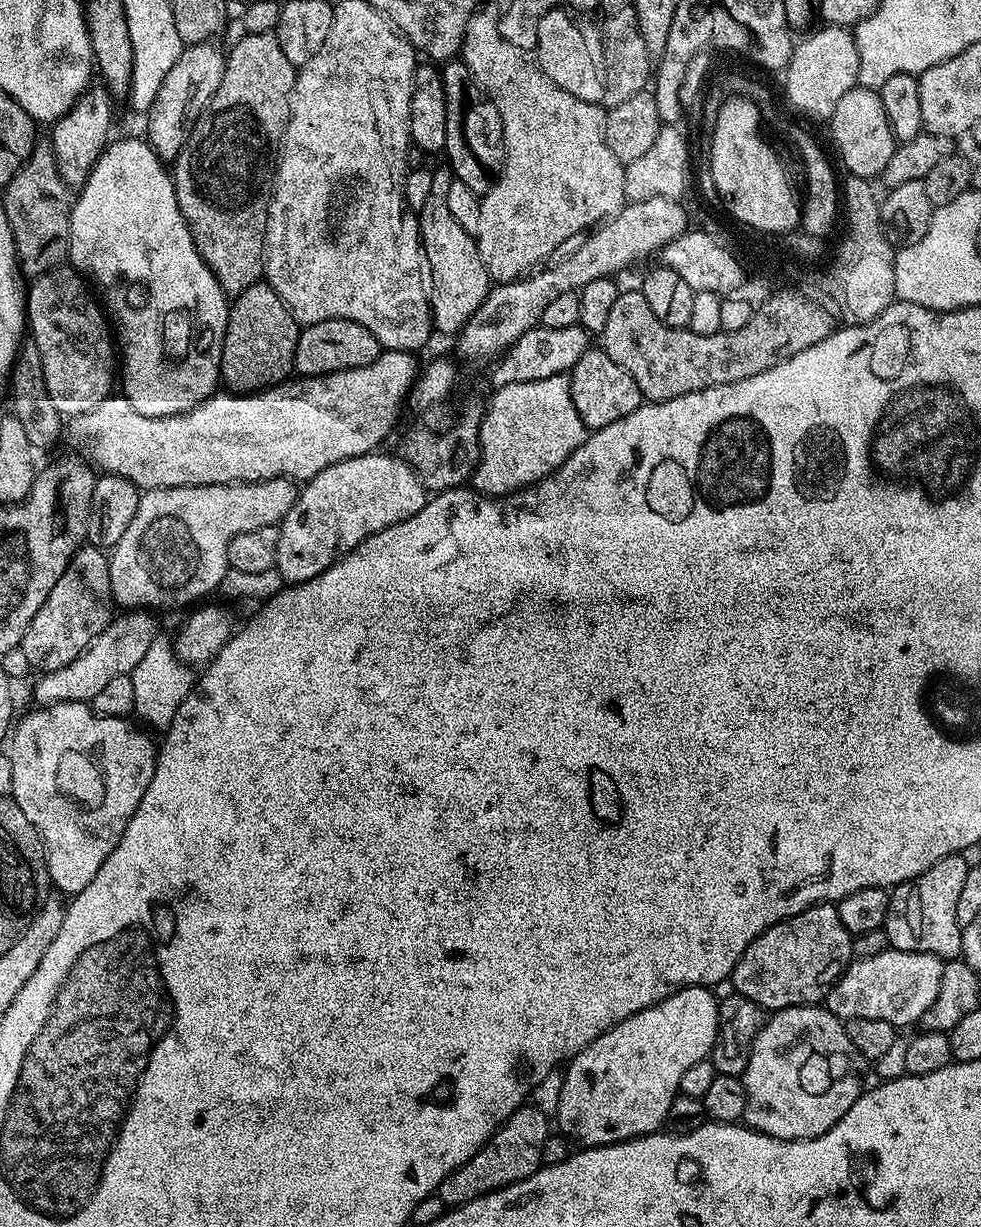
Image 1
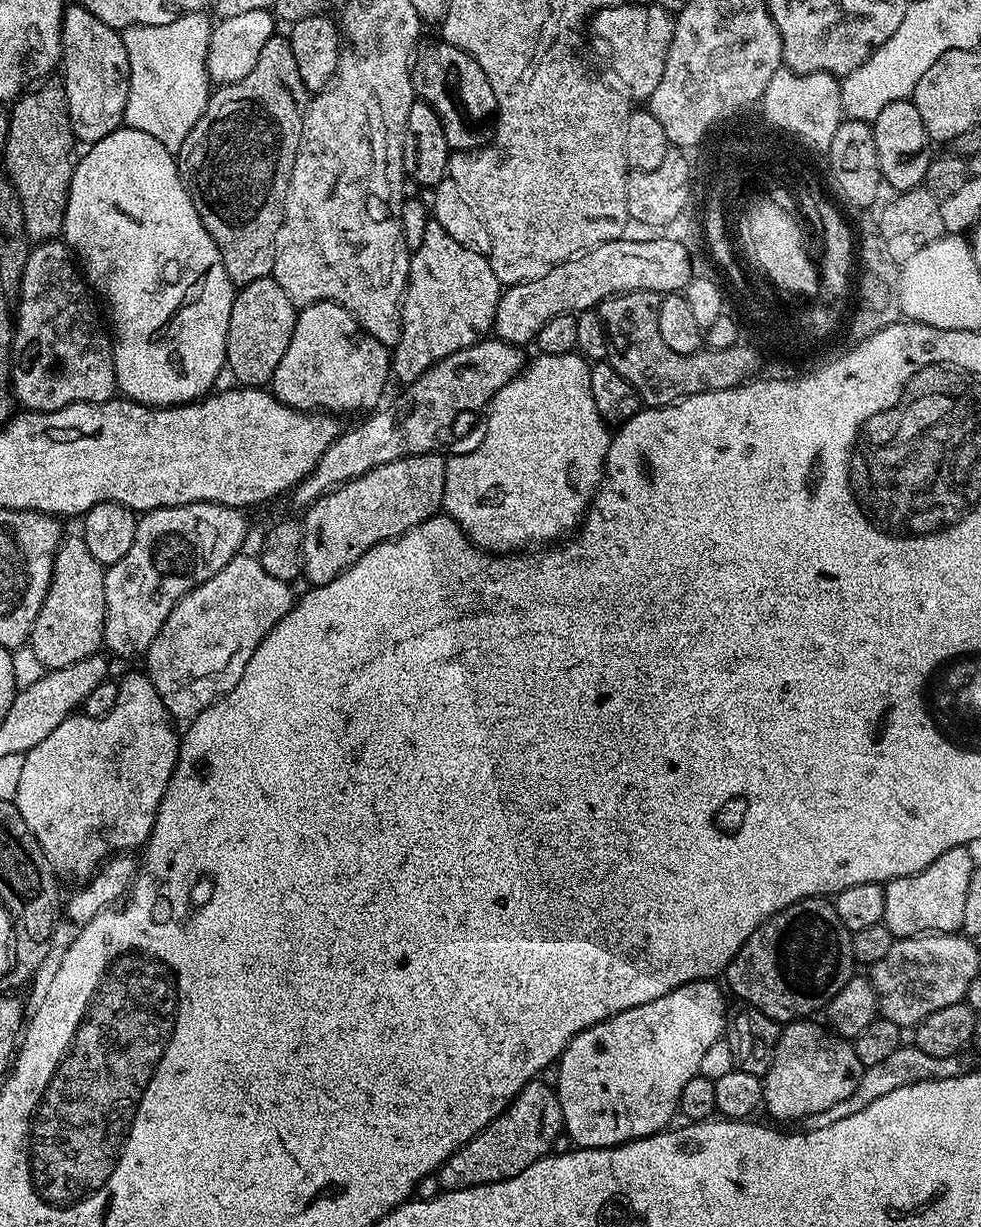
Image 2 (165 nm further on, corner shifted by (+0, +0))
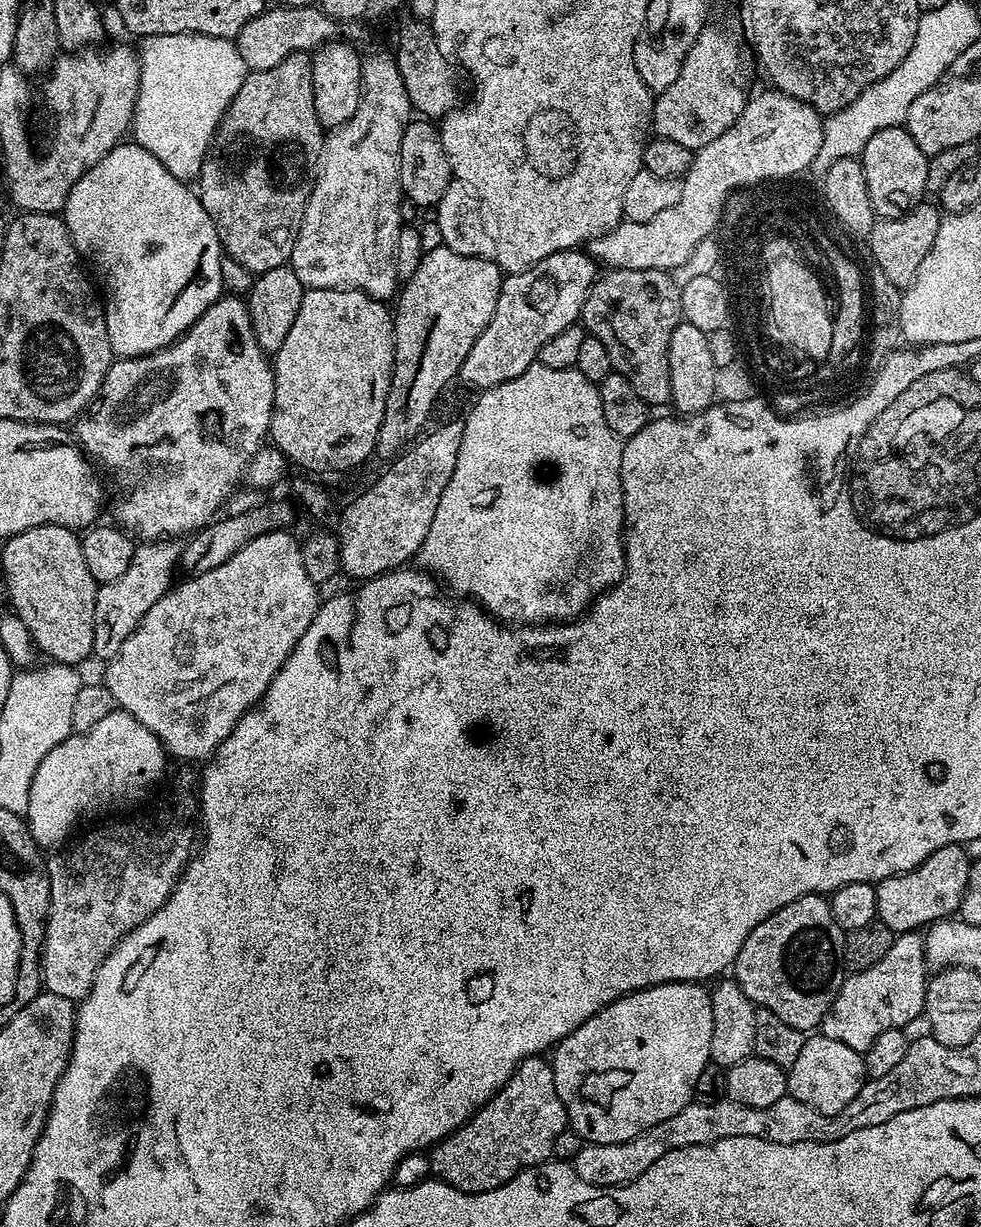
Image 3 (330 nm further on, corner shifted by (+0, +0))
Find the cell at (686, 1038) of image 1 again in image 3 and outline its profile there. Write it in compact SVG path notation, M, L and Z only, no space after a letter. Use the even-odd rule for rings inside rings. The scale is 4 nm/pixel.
M703 983L659 984L653 988L644 988L641 992L631 992L628 996L618 997L613 1004L594 1013L586 1022L582 1022L582 1026L578 1026L578 1030L574 1030L567 1038L555 1045L551 1053L550 1063L554 1074L554 1086L568 1115L568 1124L589 1144L617 1144L634 1139L638 1134L658 1126L658 1122L666 1122L666 1118L674 1118L678 1110L693 1103L698 1074L702 1074L704 1067L710 1063L710 1034L714 1034L714 1010L709 989Z

